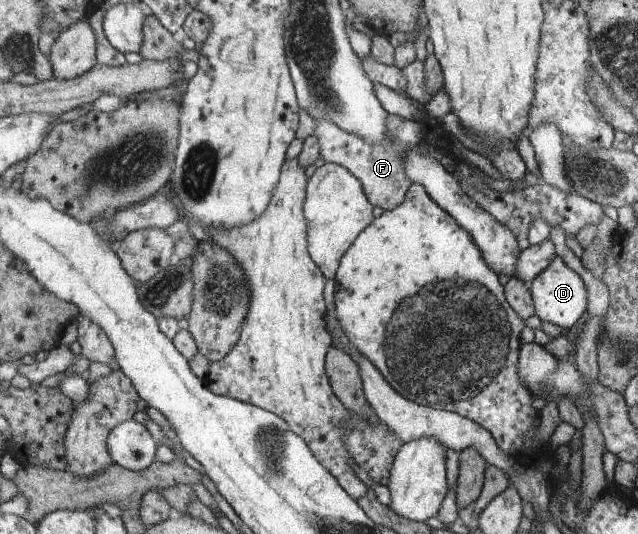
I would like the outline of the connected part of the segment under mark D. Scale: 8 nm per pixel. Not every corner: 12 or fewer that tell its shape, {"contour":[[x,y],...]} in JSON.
{"contour":[[561,257],[529,285],[535,315],[570,329],[588,312],[584,279]]}

